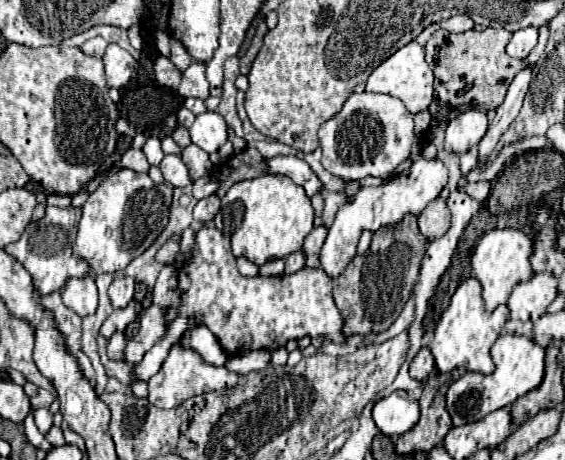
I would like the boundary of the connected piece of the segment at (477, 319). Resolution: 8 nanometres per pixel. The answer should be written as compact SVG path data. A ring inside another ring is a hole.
M469 277L463 281L457 291L451 297L451 303L447 311L441 315L437 327L435 327L435 337L429 345L437 369L441 373L449 373L451 369L463 369L463 371L479 371L479 373L493 373L495 365L491 361L489 349L501 335L501 331L509 318L507 305L499 305L491 315L483 307L483 297L481 297L481 283L475 277Z

